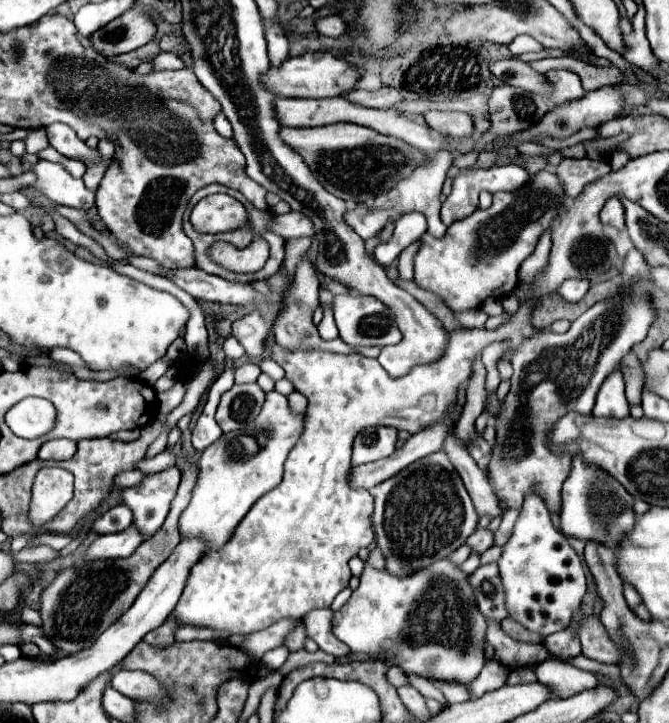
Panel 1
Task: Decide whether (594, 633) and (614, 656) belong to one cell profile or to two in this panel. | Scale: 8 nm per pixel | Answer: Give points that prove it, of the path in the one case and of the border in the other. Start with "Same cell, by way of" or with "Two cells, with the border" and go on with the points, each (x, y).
Same cell, by way of (606, 645)

